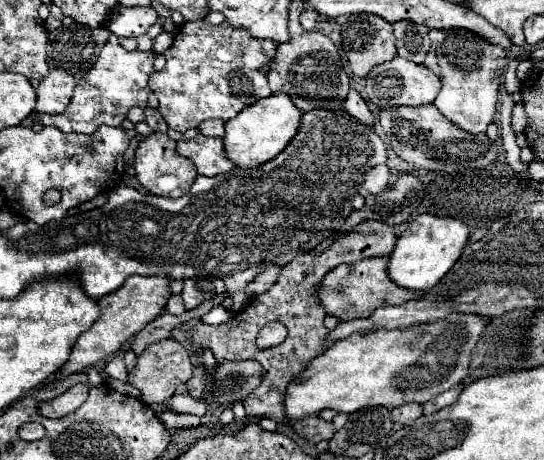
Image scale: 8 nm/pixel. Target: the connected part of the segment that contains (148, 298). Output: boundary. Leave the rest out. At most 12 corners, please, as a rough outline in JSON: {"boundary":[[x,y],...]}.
{"boundary":[[131,275],[99,299],[101,317],[57,377],[115,353],[163,313],[167,275]]}

